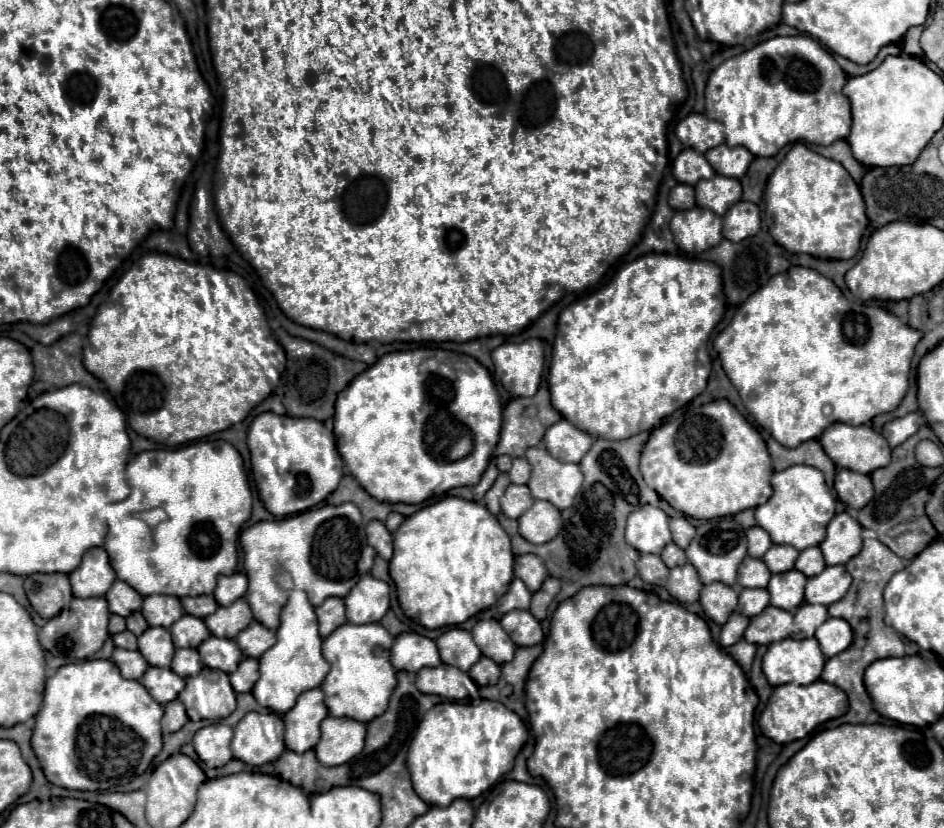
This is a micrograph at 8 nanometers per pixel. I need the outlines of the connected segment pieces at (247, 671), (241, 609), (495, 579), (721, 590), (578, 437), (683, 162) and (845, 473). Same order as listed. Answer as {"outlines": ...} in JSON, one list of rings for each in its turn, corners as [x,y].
{"outlines":[[[[243,658],[239,662],[239,668],[229,674],[235,692],[251,692],[257,678],[259,678],[259,662],[255,658]]],[[[239,598],[231,606],[219,606],[211,616],[205,618],[207,628],[213,636],[219,638],[235,638],[247,624],[251,624],[253,614],[245,598]]],[[[447,496],[431,506],[421,508],[395,532],[395,552],[389,560],[389,574],[397,588],[401,610],[413,622],[435,630],[463,624],[481,610],[491,608],[509,588],[513,580],[513,552],[511,540],[491,512],[479,502]]],[[[713,582],[713,584],[703,586],[699,602],[701,602],[707,618],[711,618],[713,622],[723,626],[727,622],[727,616],[737,606],[737,592],[721,582]]],[[[561,418],[557,424],[547,428],[543,442],[551,456],[555,456],[557,460],[577,464],[589,452],[593,438],[587,432],[575,428],[569,420]]],[[[693,148],[683,150],[677,160],[673,162],[673,176],[677,178],[677,182],[681,184],[691,184],[695,186],[699,180],[703,178],[711,178],[715,172],[711,168],[711,164],[707,164],[705,156],[695,152]]],[[[839,470],[835,476],[835,492],[843,504],[849,508],[863,508],[873,498],[871,478],[851,470]]]]}

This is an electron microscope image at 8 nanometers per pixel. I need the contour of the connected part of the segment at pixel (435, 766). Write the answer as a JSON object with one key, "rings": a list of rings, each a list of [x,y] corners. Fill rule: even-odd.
{"rings":[[[483,700],[479,706],[459,704],[459,702],[441,702],[435,708],[431,708],[431,712],[425,714],[409,746],[407,768],[411,774],[413,790],[429,806],[447,806],[451,804],[451,800],[457,800],[457,798],[473,800],[485,790],[489,790],[503,774],[507,774],[513,768],[513,760],[523,748],[525,740],[527,740],[525,724],[513,710],[505,708],[501,702]]]}

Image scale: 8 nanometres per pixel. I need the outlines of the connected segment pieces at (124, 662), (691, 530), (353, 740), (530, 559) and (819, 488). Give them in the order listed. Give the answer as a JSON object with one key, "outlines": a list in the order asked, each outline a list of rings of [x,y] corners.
{"outlines":[[[[115,648],[111,660],[119,666],[119,670],[123,672],[123,676],[131,678],[131,680],[141,680],[143,672],[149,668],[149,664],[143,660],[141,652],[133,652],[133,650],[123,650],[123,648]]],[[[685,516],[671,518],[669,528],[673,534],[673,542],[679,544],[679,548],[687,548],[687,544],[691,542],[691,536],[695,536],[695,526]]],[[[327,716],[321,724],[321,740],[315,746],[317,760],[323,766],[339,766],[355,758],[365,744],[367,728],[349,718]]],[[[523,554],[515,558],[515,576],[523,580],[531,592],[537,592],[547,578],[547,568],[539,556]]],[[[791,466],[783,472],[775,472],[771,478],[773,496],[755,508],[757,524],[769,532],[775,544],[791,544],[793,548],[809,548],[811,544],[819,546],[825,536],[825,528],[835,516],[835,498],[825,484],[823,474],[817,468]]]]}

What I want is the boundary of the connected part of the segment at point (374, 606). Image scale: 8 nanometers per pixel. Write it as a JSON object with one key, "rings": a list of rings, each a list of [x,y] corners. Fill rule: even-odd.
{"rings":[[[371,574],[363,576],[359,584],[345,598],[347,622],[369,624],[379,622],[389,610],[389,586]]]}

